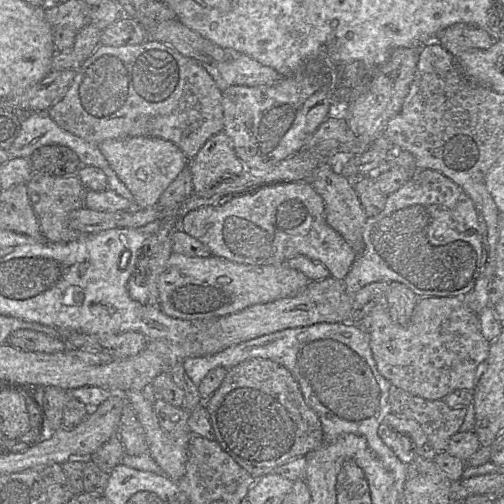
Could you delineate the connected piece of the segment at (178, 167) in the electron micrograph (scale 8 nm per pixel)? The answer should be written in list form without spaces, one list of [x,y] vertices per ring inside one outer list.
[[[128,137],[107,139],[98,144],[102,154],[119,179],[133,195],[135,208],[154,205],[162,192],[187,166],[188,158],[171,141],[162,138]]]

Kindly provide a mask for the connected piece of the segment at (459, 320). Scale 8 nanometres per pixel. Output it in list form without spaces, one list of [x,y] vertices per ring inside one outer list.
[[[461,297],[418,298],[411,321],[406,326],[392,320],[384,298],[381,298],[369,306],[358,326],[368,332],[378,372],[393,386],[426,400],[442,400],[456,390],[473,391],[478,368],[487,359],[491,346],[482,334],[479,315],[472,312]]]

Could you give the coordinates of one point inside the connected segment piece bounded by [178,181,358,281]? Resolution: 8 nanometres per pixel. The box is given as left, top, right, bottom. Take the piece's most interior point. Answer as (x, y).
(280, 221)

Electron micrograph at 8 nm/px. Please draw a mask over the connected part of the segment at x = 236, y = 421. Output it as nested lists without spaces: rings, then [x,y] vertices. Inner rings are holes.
[[[249,359],[227,370],[221,385],[203,404],[215,433],[215,440],[255,480],[290,460],[306,456],[326,442],[322,424],[305,402],[298,382],[286,368],[269,359]]]

